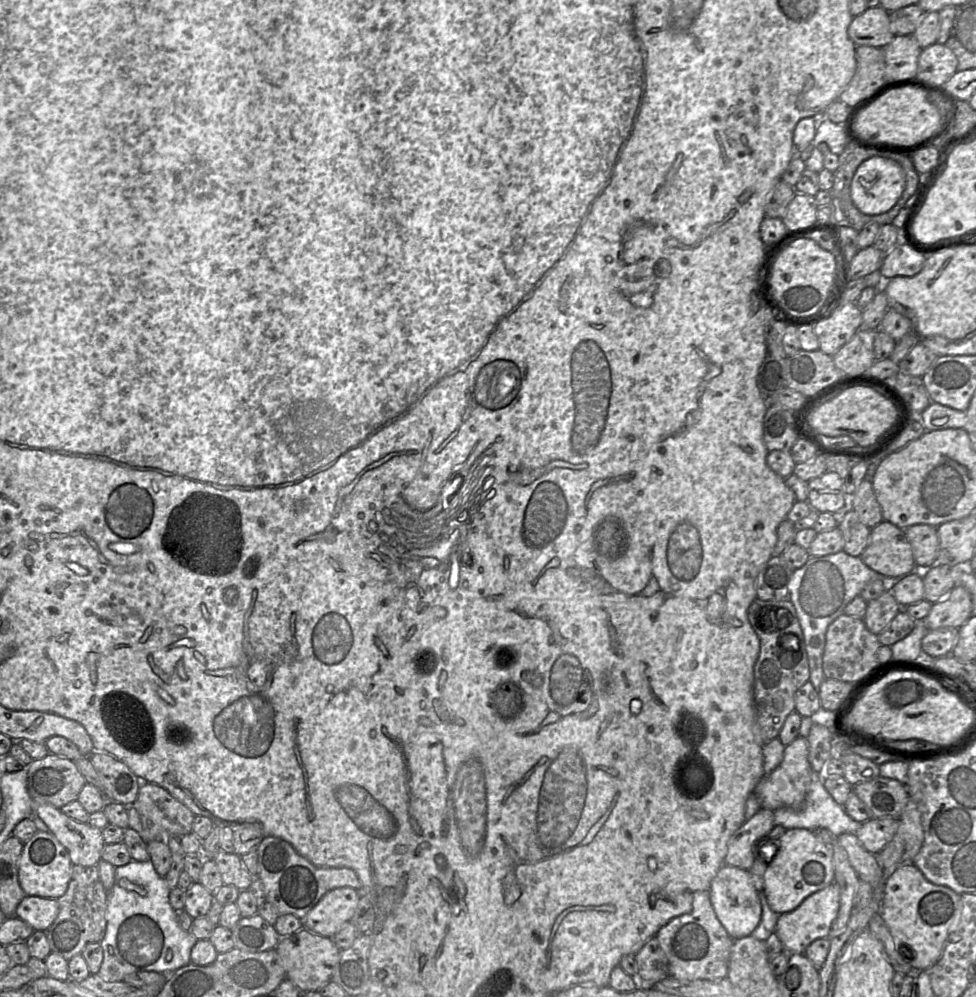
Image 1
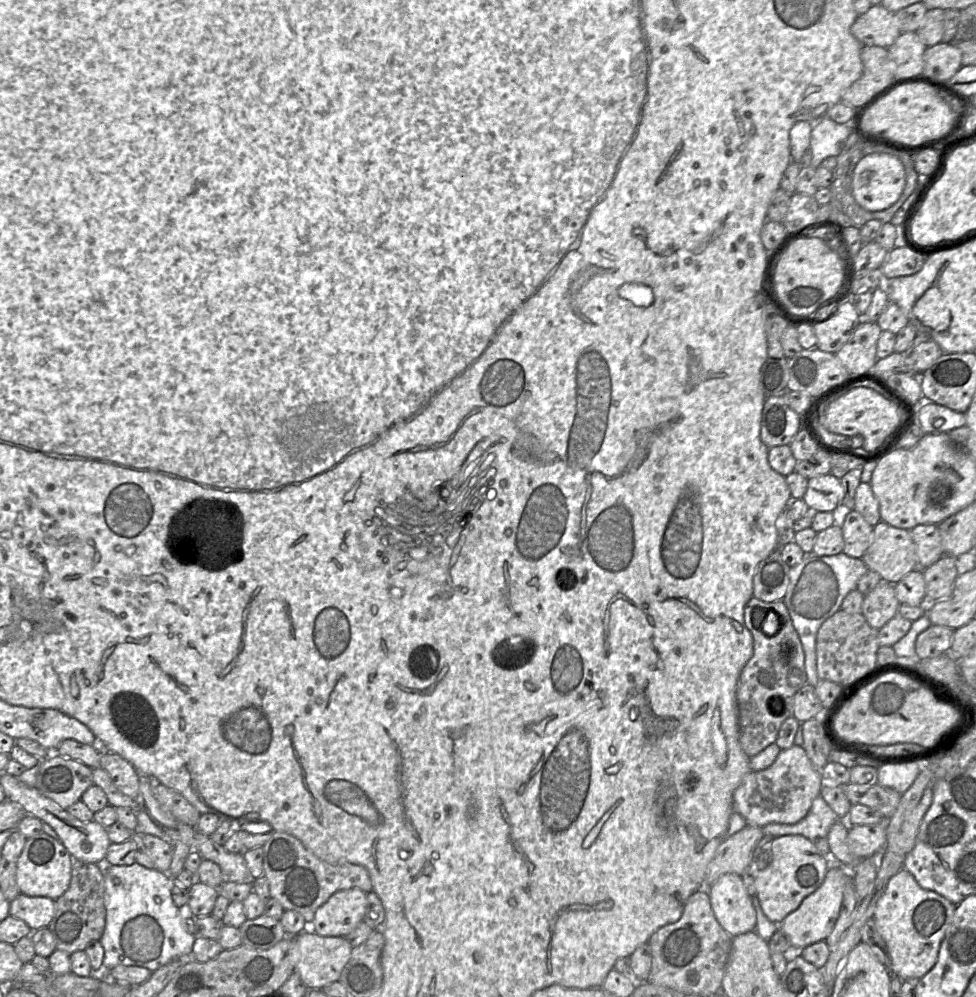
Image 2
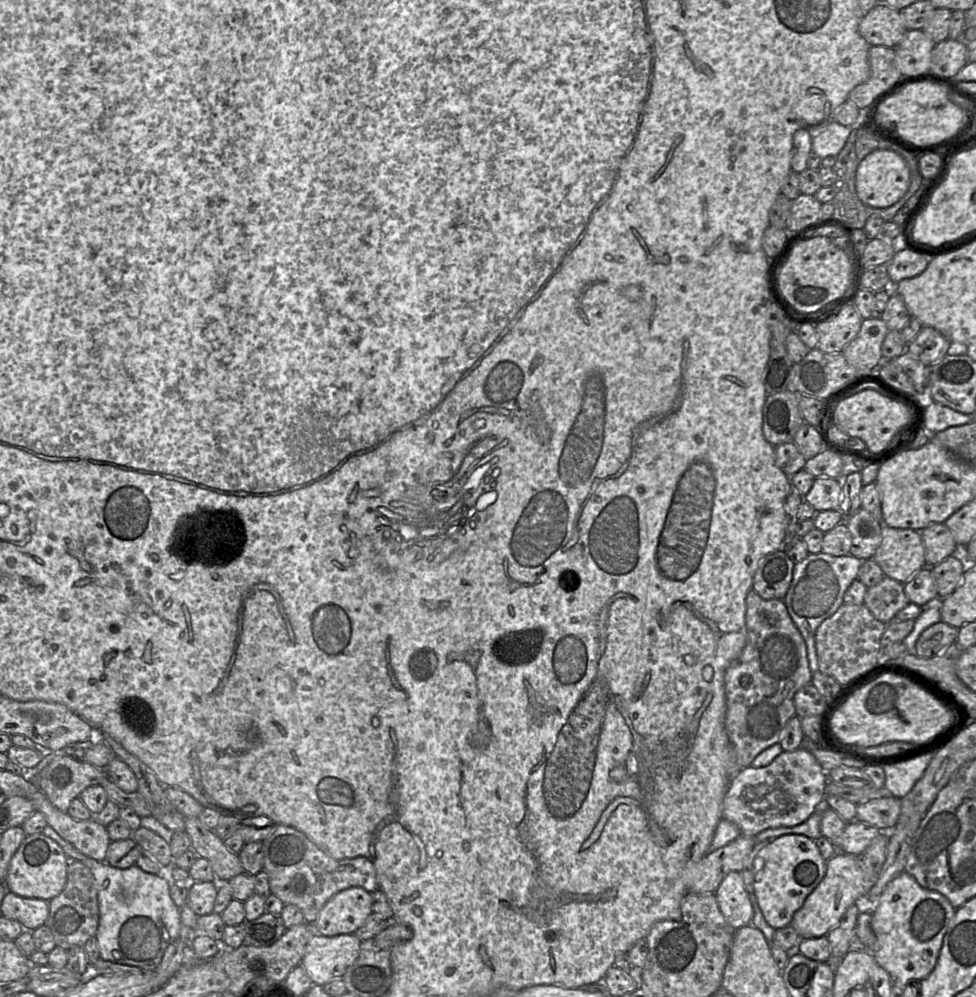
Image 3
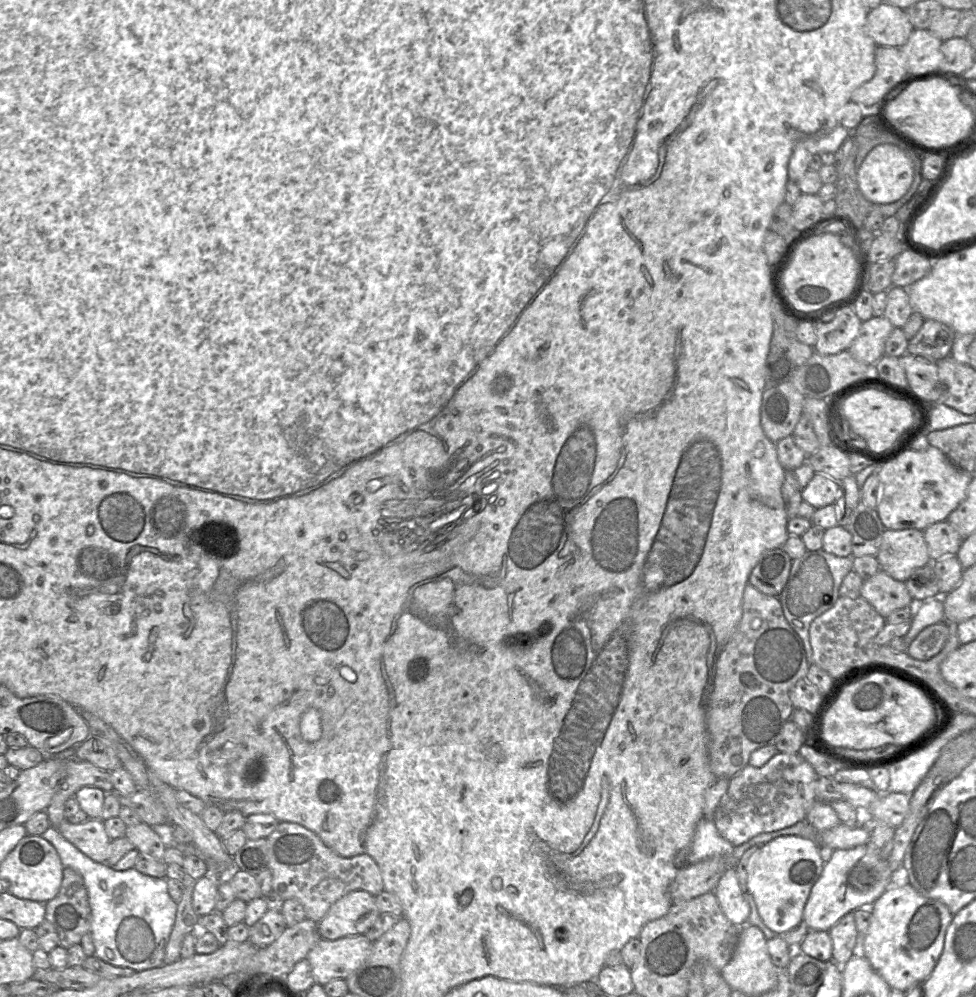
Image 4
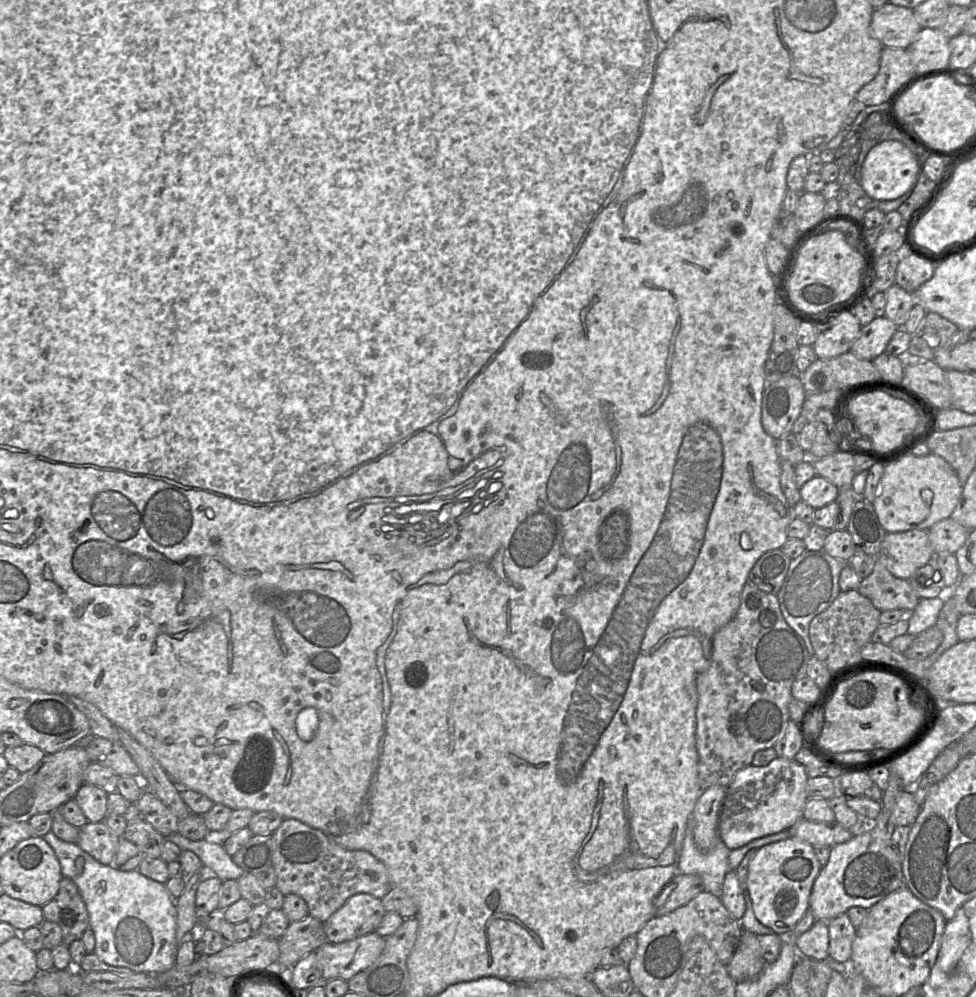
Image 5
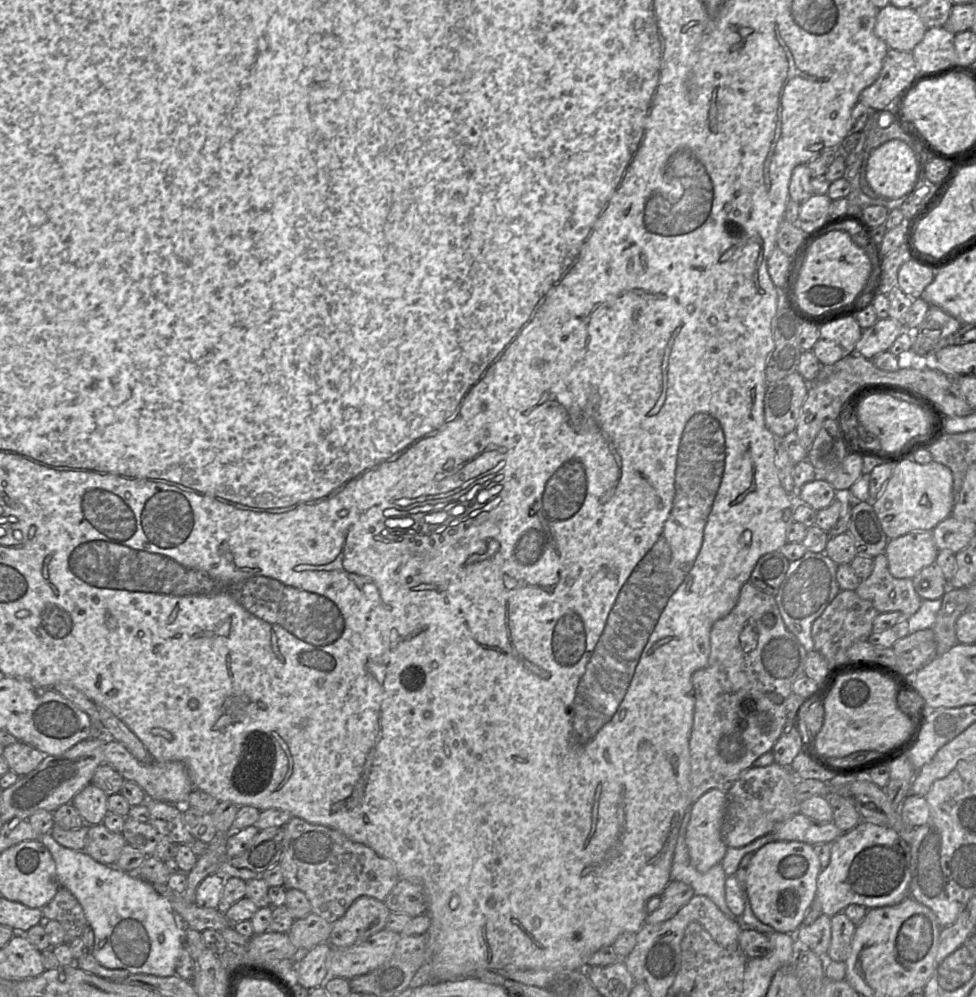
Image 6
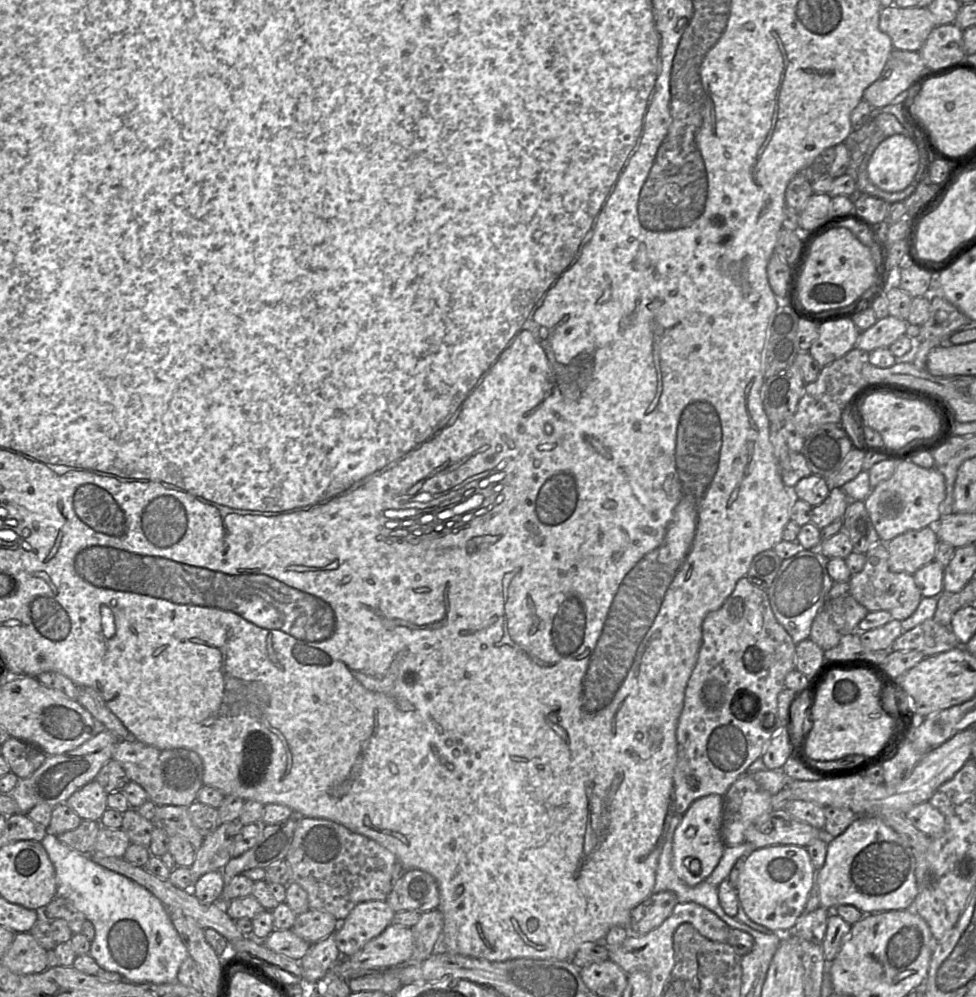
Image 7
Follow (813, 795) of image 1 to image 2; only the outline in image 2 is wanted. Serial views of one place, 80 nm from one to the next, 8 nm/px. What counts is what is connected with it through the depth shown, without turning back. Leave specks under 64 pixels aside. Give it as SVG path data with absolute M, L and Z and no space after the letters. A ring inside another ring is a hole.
M821 795L815 798L808 814L794 824L771 823L762 827L764 835L780 837L784 835L801 835L813 841L826 837L831 826L839 820L837 814L829 807Z

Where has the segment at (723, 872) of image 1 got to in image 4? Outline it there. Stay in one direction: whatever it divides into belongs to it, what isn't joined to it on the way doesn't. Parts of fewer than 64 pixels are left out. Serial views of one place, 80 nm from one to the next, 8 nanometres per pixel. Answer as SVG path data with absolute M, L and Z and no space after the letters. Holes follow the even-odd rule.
M728 868L713 891L726 917L736 926L745 926L750 907L740 889L736 870Z

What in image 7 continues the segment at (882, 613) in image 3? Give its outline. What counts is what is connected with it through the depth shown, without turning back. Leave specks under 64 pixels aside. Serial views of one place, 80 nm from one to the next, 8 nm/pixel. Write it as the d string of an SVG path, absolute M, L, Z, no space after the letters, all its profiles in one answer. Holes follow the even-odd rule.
M886 543L874 545L865 555L866 562L862 571L851 576L849 593L869 612L887 611L895 620L906 620L916 611L923 598L914 576L908 573L895 573L889 569Z

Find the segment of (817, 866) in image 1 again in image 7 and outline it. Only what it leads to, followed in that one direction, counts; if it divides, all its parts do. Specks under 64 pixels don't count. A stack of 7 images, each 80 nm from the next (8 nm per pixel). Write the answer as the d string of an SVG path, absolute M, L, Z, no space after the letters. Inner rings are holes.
M771 845L752 851L738 877L737 897L753 922L770 930L794 930L814 885L816 870L805 847Z

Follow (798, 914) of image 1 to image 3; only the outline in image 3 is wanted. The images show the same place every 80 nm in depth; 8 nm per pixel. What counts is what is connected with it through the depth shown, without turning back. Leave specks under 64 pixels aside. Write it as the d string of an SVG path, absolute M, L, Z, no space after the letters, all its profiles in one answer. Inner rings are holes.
M837 852L826 862L823 879L807 896L802 907L795 912L790 926L801 939L826 936L851 905L868 895L872 886L873 882L866 875L860 856Z

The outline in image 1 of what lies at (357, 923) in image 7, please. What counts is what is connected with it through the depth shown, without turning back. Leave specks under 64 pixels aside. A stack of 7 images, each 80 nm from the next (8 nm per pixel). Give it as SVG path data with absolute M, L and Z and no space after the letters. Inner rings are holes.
M352 887L330 890L302 918L303 927L315 934L332 937L351 921L359 899L359 891Z

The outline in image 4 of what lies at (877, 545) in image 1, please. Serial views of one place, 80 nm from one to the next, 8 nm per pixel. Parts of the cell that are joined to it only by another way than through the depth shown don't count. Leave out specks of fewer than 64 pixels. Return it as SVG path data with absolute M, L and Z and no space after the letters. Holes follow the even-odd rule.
M885 529L876 558L881 570L903 582L918 568L932 563L923 531L917 529Z

